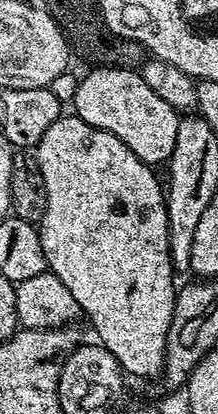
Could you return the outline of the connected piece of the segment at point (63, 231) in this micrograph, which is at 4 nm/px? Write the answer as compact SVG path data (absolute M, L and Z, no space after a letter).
M62 116L58 120L54 120L54 124L50 124L50 128L46 128L46 132L42 132L42 140L34 147L34 157L46 186L45 214L40 218L38 229L42 240L42 252L48 261L48 270L54 276L58 276L58 280L62 280L62 284L66 284L66 288L70 288L70 296L74 296L74 300L78 300L81 315L85 319L88 317L93 332L100 337L97 338L99 345L105 346L116 357L120 369L124 371L125 375L132 377L133 374L136 378L155 379L164 368L166 332L170 332L170 316L174 316L178 289L177 283L172 283L174 271L168 251L166 190L161 179L160 182L156 179L157 171L148 163L138 160L138 156L134 156L134 152L130 152L130 148L126 148L126 144L122 144L122 140L118 140L118 136L94 128L75 116L69 116L69 118Z

